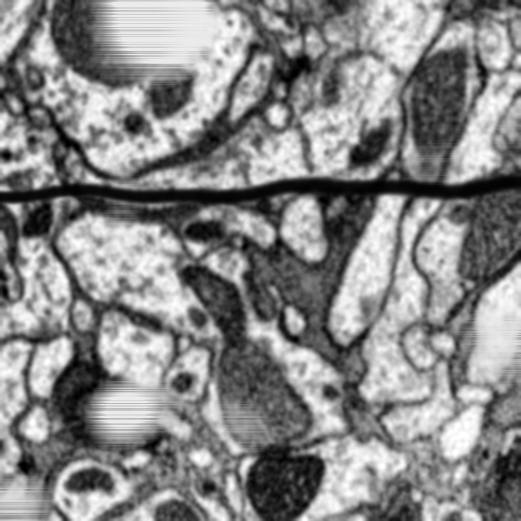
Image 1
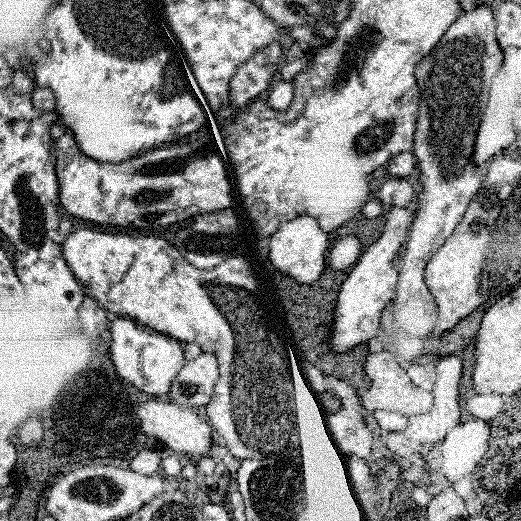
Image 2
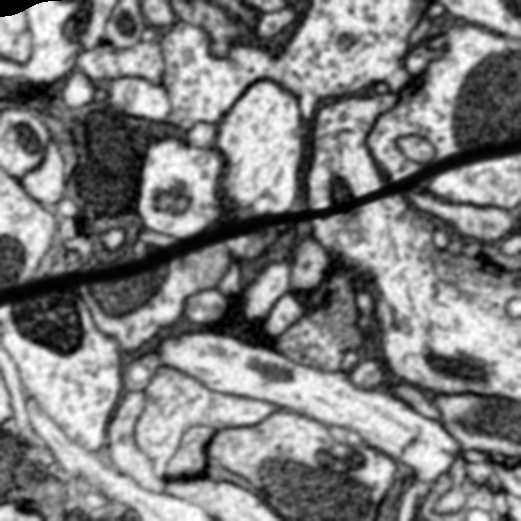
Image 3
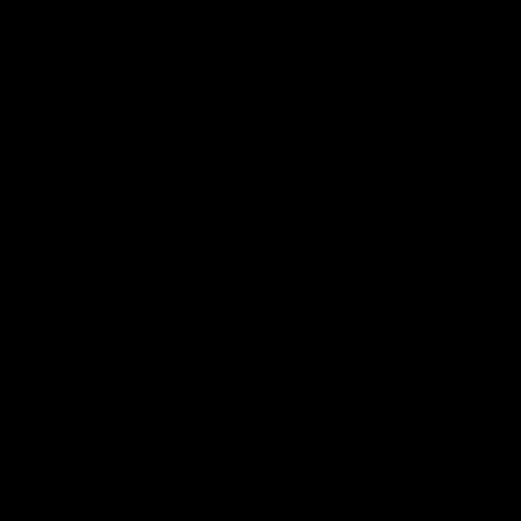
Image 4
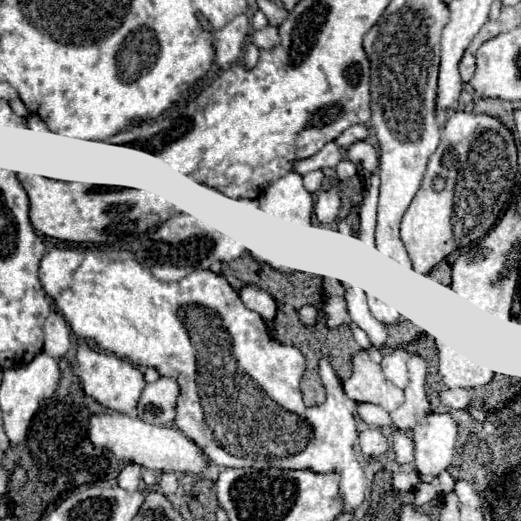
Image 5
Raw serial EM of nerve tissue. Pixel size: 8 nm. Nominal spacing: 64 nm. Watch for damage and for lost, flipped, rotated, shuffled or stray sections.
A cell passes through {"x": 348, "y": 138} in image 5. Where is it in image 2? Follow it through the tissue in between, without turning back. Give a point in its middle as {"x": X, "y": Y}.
{"x": 402, "y": 165}

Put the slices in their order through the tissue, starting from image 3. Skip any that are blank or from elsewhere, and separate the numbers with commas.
3, 1, 2, 5

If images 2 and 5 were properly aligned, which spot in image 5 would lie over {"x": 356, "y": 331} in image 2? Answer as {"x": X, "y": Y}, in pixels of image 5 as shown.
{"x": 334, "y": 321}

